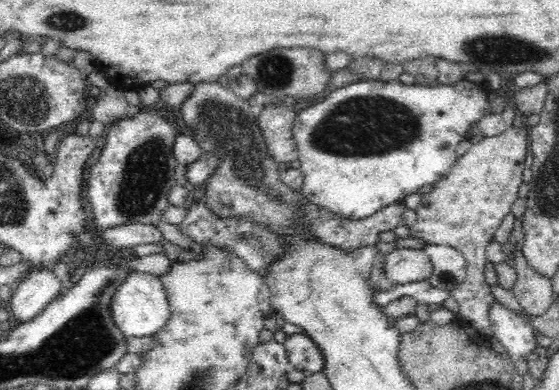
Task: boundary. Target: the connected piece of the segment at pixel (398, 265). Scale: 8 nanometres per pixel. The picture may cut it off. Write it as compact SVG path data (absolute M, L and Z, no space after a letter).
M397 248L383 255L382 270L393 285L398 285L427 280L433 266L420 249Z

